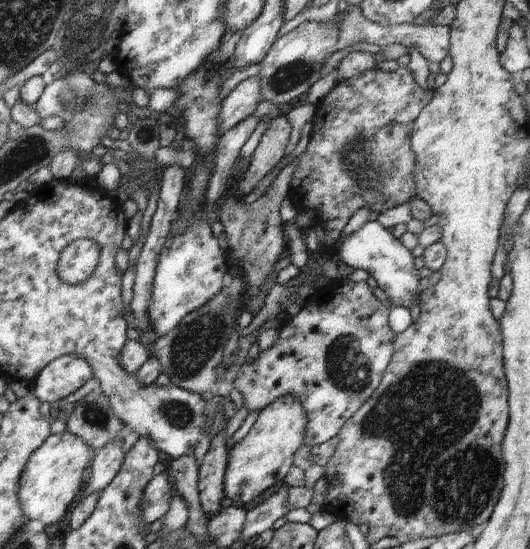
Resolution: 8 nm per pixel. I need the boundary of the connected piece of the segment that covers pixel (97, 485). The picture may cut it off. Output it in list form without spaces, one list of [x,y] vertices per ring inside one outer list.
[[[117,438],[109,444],[105,444],[101,450],[97,450],[97,456],[93,460],[93,478],[83,492],[83,496],[89,496],[93,492],[103,492],[119,474],[119,470],[125,464],[127,454],[123,452],[123,440]]]

